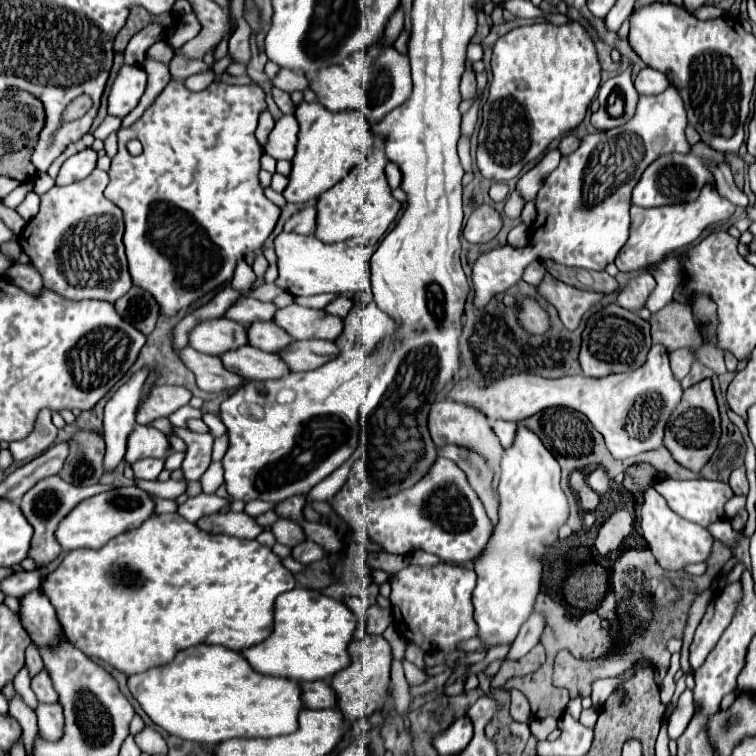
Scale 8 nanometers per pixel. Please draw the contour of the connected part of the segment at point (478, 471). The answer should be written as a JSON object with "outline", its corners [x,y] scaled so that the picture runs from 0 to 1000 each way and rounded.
{"outline":[[[591,587],[591,590],[578,593],[578,601],[599,608],[615,624],[623,646],[634,653],[634,661],[639,664],[642,677],[644,677],[644,683],[647,683],[647,688],[649,688],[649,693],[655,698],[657,688],[660,688],[660,683],[657,683],[660,656],[652,648],[655,624],[644,614],[644,608],[636,601],[631,601],[628,595],[620,595],[620,593],[612,593],[612,590],[602,590],[602,587]]]}

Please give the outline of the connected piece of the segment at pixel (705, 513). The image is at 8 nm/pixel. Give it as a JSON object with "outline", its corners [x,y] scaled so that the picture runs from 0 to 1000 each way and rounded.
{"outline":[[[877,632],[864,646],[882,661],[882,669],[901,685],[938,696],[940,690],[959,688],[956,669],[970,656],[970,648],[959,638],[922,635],[888,635]]]}

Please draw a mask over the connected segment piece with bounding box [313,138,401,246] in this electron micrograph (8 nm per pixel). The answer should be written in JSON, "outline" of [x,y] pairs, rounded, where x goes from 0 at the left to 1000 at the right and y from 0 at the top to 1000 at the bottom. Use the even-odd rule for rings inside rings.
{"outline":[[[507,183],[501,193],[488,204],[483,214],[470,220],[448,243],[427,254],[419,265],[419,299],[414,312],[430,323],[454,320],[470,315],[475,323],[496,325],[509,307],[515,304],[517,294],[522,291],[530,270],[517,259],[517,249],[512,246],[509,222],[512,212],[507,209]]]}

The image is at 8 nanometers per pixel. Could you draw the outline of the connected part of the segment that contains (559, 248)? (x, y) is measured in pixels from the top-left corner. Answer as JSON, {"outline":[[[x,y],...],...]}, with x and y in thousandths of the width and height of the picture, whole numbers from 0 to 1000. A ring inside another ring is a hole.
{"outline":[[[885,114],[869,127],[848,127],[840,156],[827,167],[774,180],[769,193],[758,204],[745,206],[734,228],[718,241],[708,265],[713,278],[708,294],[713,294],[713,302],[702,304],[700,325],[655,328],[636,336],[626,349],[623,376],[628,384],[628,407],[642,407],[652,392],[684,376],[694,352],[710,341],[734,344],[745,352],[800,357],[829,320],[835,251],[840,249],[845,230],[851,230],[872,204],[909,204],[914,193],[906,185],[906,169],[909,153],[903,132],[898,122]]]}

